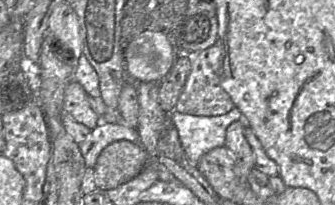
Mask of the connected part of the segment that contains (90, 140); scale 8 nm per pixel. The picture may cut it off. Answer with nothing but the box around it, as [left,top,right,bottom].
[79,122,140,168]

